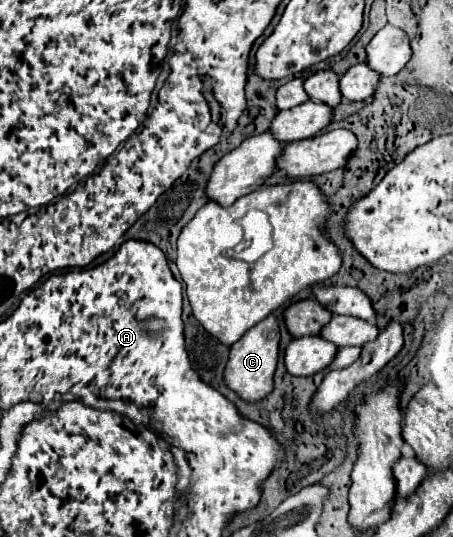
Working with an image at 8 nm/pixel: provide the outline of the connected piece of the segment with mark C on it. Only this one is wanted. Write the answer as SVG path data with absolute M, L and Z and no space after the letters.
M270 314L254 328L250 328L238 342L230 348L230 360L226 364L226 384L236 390L244 400L260 400L272 392L272 380L280 356L280 328L278 318Z

